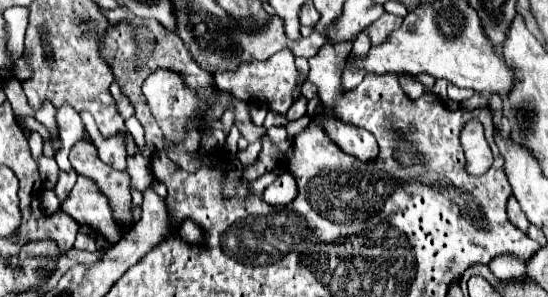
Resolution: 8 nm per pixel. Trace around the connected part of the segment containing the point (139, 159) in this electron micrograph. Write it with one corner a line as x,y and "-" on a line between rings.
137,148
137,152
133,156
127,158
127,170
131,174
131,186
145,192
149,188
149,184
153,182
153,174
151,174
151,164
149,160
143,156
141,148

